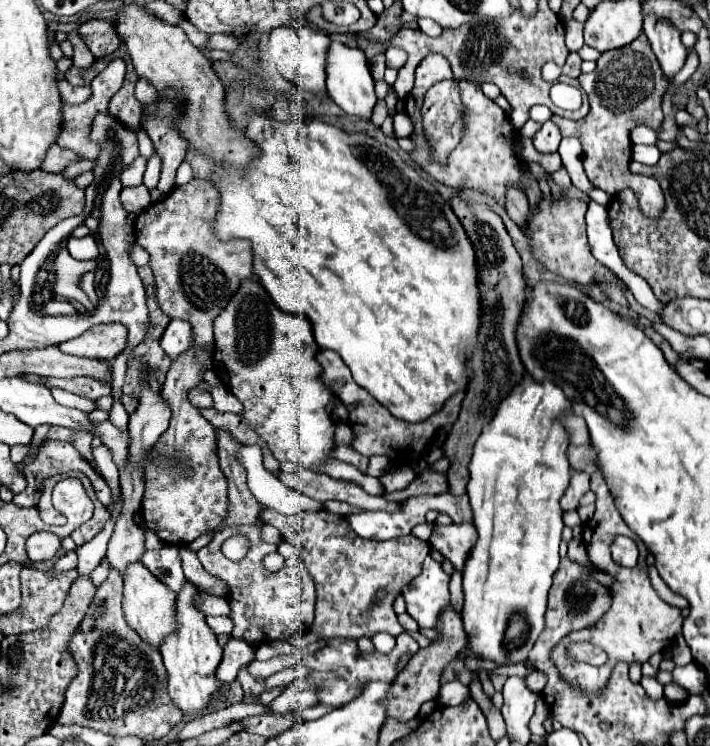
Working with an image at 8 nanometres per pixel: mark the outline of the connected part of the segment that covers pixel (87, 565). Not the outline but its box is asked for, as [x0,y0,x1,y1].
[76,520,114,576]

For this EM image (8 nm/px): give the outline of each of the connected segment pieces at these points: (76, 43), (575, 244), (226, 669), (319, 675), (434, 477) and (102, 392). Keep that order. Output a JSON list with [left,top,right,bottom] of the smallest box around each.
[[68,30,94,68],[528,198,608,284],[216,638,254,682],[248,632,420,706],[386,472,448,502],[44,376,110,400]]

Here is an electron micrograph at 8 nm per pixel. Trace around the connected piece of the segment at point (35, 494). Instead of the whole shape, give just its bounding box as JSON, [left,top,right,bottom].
[14,440,98,508]

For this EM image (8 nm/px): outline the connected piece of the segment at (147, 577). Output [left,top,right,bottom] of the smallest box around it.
[122,562,176,648]

